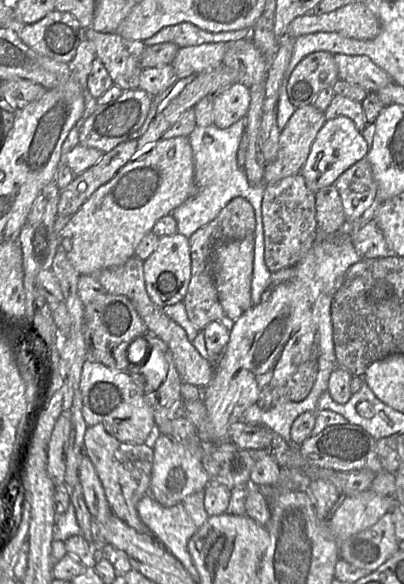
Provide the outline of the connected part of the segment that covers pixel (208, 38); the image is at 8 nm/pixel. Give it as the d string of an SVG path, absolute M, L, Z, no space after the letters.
M182 22L162 28L152 37L144 40L146 46L172 42L179 48L197 46L204 43L233 42L251 35L251 28L233 31L210 32L190 22Z

